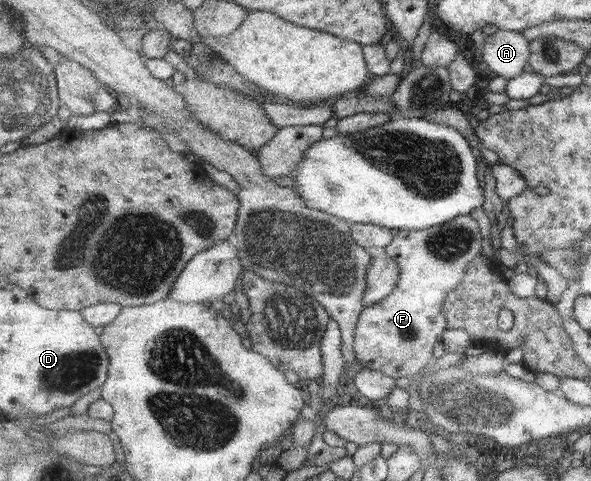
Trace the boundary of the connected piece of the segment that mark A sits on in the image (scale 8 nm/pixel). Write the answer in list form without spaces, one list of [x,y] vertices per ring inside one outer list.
[[[500,29],[485,38],[480,53],[488,67],[498,77],[507,80],[525,73],[525,68],[533,55],[530,41],[523,33]]]

